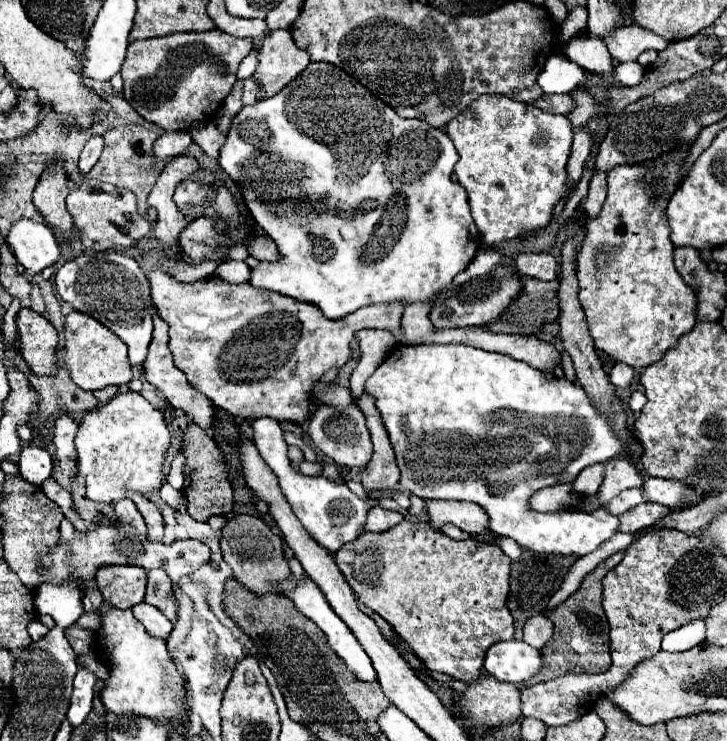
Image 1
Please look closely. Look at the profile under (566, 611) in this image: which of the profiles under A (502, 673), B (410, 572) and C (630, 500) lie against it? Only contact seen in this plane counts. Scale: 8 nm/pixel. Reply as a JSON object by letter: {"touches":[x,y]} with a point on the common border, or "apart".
{"A":{"touches":[541,663]},"B":"apart","C":"apart"}

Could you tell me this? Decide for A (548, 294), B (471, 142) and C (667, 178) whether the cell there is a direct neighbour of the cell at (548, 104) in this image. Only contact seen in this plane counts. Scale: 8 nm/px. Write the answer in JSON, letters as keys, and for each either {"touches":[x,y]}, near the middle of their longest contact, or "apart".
{"A":"apart","B":{"touches":[546,111]},"C":"apart"}

